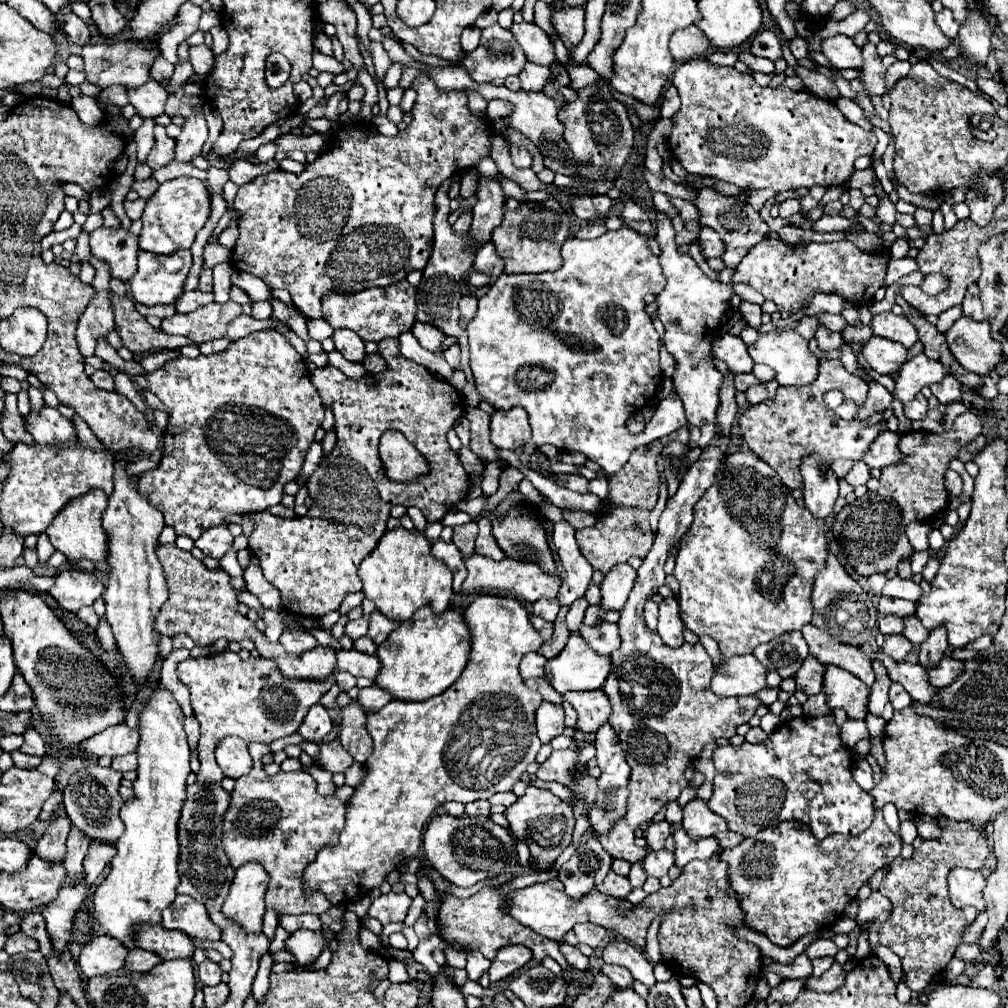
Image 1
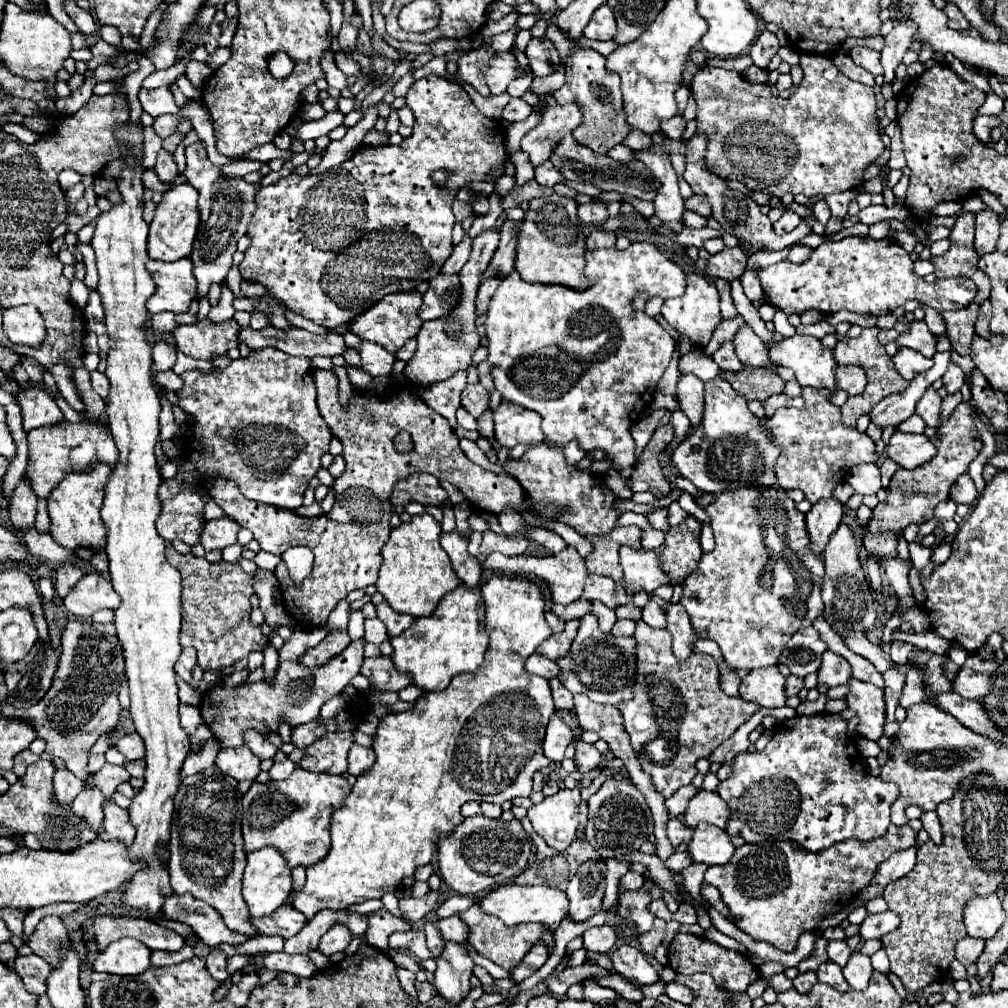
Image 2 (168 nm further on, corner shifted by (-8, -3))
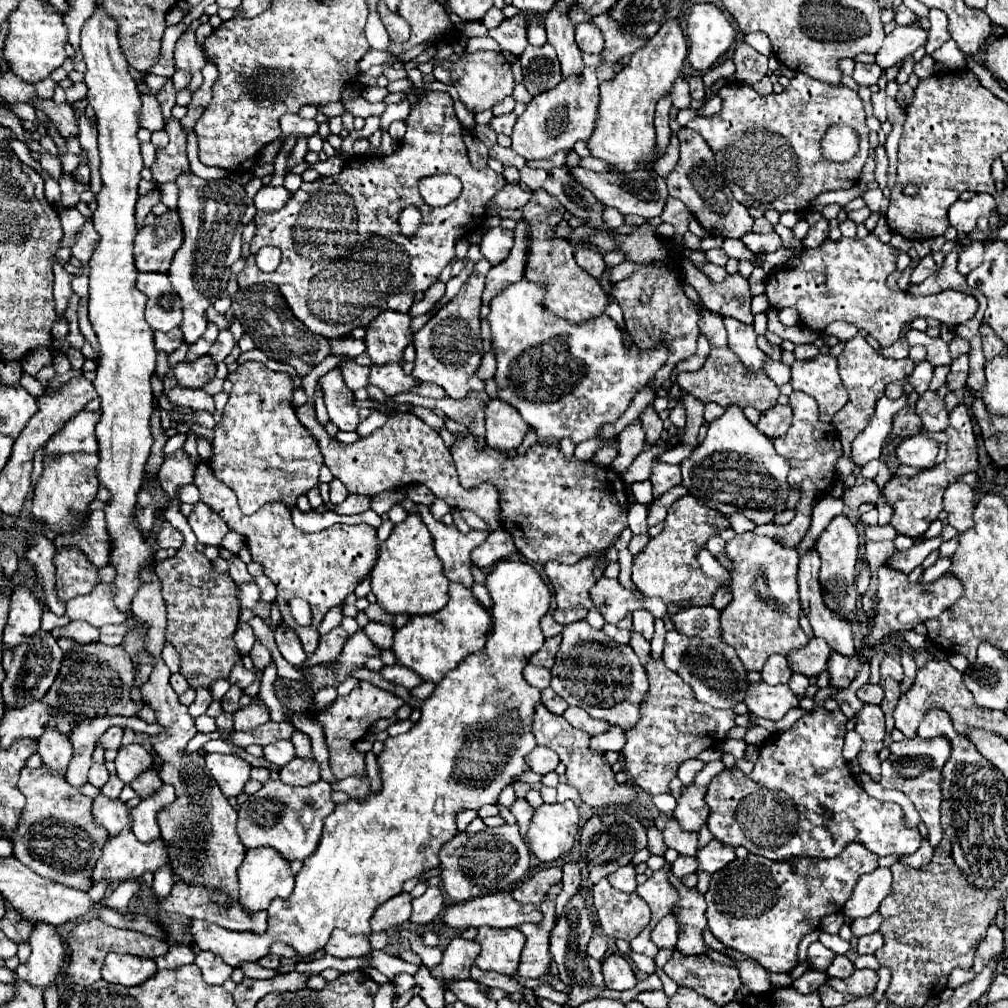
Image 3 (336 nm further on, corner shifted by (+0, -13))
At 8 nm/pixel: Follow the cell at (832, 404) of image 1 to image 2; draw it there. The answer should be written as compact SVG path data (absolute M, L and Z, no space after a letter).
M792 335L792 337L786 337L778 343L772 345L772 351L770 351L770 359L778 365L784 365L788 369L794 371L796 375L796 381L802 385L802 387L816 387L816 389L832 389L833 394L830 401L837 407L841 408L846 403L849 395L844 390L836 389L836 375L834 375L834 369L836 369L836 361L834 361L834 355L830 349L822 347L820 339L816 337L804 337L804 335Z

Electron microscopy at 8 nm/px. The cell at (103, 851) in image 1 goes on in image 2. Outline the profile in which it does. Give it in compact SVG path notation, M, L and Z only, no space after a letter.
M104 803L104 821L98 837L102 841L120 841L124 845L132 845L134 835L136 831L128 819L128 811L116 803Z

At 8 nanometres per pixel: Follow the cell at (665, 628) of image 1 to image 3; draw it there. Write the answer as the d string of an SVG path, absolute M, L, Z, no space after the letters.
M670 629L666 633L662 661L694 689L698 701L710 703L718 709L732 709L736 703L742 703L746 689L750 689L750 681L746 677L748 671L744 665L740 665L740 659L736 657L732 645L724 645L724 641L714 637L684 637L676 629Z

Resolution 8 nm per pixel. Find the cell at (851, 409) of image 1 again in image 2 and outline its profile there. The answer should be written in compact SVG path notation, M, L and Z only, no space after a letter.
M870 327L870 329L864 329L860 337L856 339L840 339L834 347L834 359L836 363L840 365L858 365L858 367L864 367L866 369L866 375L868 375L868 385L866 385L866 391L862 395L856 395L856 397L848 397L848 401L844 403L842 407L842 421L850 427L856 425L858 417L868 413L880 399L892 395L892 393L898 393L898 391L904 391L908 387L908 381L902 379L892 363L892 359L888 357L888 353L884 351L884 347L878 343L876 339L878 335L878 327Z

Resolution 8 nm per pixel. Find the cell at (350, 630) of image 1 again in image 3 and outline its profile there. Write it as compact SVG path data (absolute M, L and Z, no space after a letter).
M368 623L364 627L366 635L370 637L372 643L376 643L380 649L390 649L392 647L392 637L394 637L394 627L384 625L384 623Z

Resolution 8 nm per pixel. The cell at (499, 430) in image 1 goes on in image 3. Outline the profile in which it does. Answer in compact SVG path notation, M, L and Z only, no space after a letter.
M492 399L486 407L486 443L500 451L516 449L530 425L512 409L512 405Z

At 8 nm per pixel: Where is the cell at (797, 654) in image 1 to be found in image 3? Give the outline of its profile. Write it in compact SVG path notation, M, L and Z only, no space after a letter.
M814 637L810 643L802 649L796 649L790 653L788 663L792 673L802 673L806 677L814 677L826 669L826 661L830 657L830 647L824 639Z

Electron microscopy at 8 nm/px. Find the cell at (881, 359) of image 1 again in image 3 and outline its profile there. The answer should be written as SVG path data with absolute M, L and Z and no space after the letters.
M922 361L914 367L914 371L910 373L910 377L906 381L922 395L928 391L928 385L932 381L932 371L934 371L934 367L928 361Z

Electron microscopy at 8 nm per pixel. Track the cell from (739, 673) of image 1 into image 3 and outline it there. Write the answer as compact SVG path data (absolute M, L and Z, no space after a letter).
M762 681L762 683L752 685L748 689L744 703L748 705L750 713L778 721L790 709L798 707L798 697L796 697L796 693L792 693L792 689L788 685L774 685L772 687Z

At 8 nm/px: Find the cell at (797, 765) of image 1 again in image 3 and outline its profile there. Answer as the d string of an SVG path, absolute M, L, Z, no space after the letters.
M814 707L788 731L774 733L772 739L762 745L752 773L724 769L716 775L706 793L706 805L710 807L708 829L714 833L714 839L732 847L742 845L754 855L764 855L766 859L776 861L790 857L830 859L840 855L848 843L860 843L880 857L914 853L922 843L918 827L906 827L904 811L896 803L872 799L850 773L848 763L842 757L846 721L848 719L840 709L828 711L826 707Z

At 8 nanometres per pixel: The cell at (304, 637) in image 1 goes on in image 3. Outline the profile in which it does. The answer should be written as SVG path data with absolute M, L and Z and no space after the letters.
M336 605L336 607L332 607L328 613L326 613L326 617L324 617L324 621L320 623L320 635L326 635L328 631L332 631L334 627L338 627L340 625L340 621L342 621L342 605Z

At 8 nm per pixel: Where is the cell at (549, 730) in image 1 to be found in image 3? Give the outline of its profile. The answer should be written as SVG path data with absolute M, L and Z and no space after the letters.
M534 747L532 753L528 753L528 757L526 757L526 765L530 767L530 771L534 771L538 775L546 775L546 773L554 771L558 763L560 763L560 759L556 757L556 751L552 751L548 747Z

